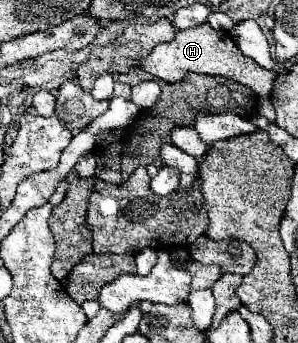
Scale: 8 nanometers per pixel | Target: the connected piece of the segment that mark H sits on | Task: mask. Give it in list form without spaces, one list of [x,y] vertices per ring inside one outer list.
[[[208,23],[186,29],[186,31],[178,31],[176,37],[170,43],[160,43],[156,45],[150,55],[140,63],[140,67],[144,71],[148,71],[150,75],[168,81],[168,83],[176,83],[182,81],[188,73],[200,73],[200,75],[224,75],[232,81],[238,81],[244,87],[250,87],[258,97],[270,97],[276,73],[262,69],[260,65],[256,65],[254,61],[250,61],[248,57],[244,57],[240,53],[240,49],[236,49],[232,37],[226,31],[214,31]]]

